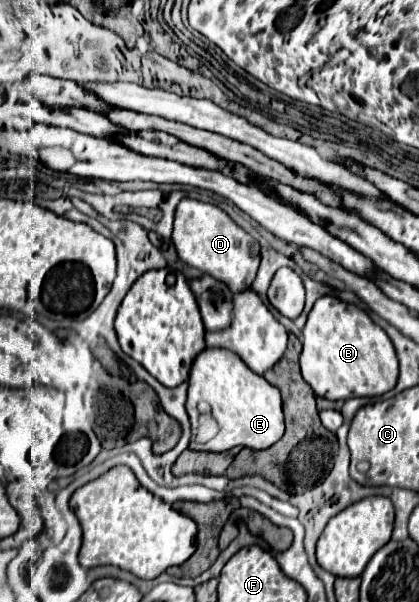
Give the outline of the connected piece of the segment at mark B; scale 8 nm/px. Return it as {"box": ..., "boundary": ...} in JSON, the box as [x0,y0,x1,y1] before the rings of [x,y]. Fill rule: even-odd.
{"box":[301,295,399,401],"boundary":[[[323,295],[307,315],[301,335],[301,373],[317,397],[329,401],[351,397],[381,397],[397,383],[399,365],[387,333],[367,313],[335,295]]]}

